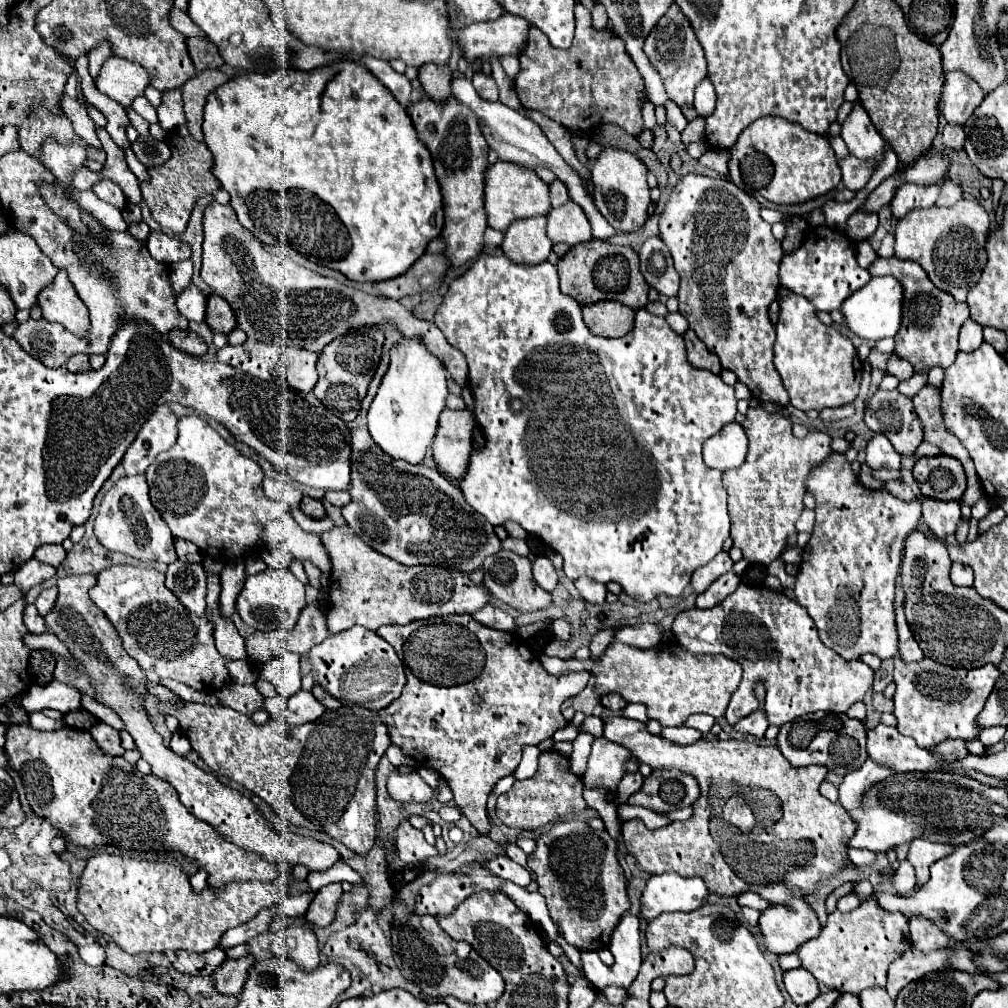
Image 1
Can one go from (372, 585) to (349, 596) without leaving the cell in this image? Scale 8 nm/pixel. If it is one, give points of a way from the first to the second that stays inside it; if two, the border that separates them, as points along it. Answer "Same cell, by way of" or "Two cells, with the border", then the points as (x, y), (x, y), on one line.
Same cell, by way of (362, 592)

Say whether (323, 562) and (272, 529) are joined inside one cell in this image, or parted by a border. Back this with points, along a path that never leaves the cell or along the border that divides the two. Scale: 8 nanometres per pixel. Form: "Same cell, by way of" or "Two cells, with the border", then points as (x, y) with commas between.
Same cell, by way of (298, 542)

